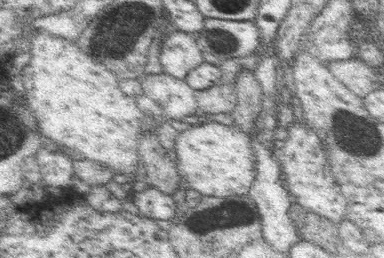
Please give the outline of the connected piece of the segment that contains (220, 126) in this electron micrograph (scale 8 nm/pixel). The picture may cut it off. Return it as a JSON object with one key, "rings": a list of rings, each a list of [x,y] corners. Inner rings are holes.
{"rings":[[[216,117],[215,123],[191,125],[181,131],[173,148],[181,182],[200,195],[231,197],[245,195],[253,183],[253,161],[249,159],[249,137],[228,121]],[[233,125],[233,127],[231,127]]]}

